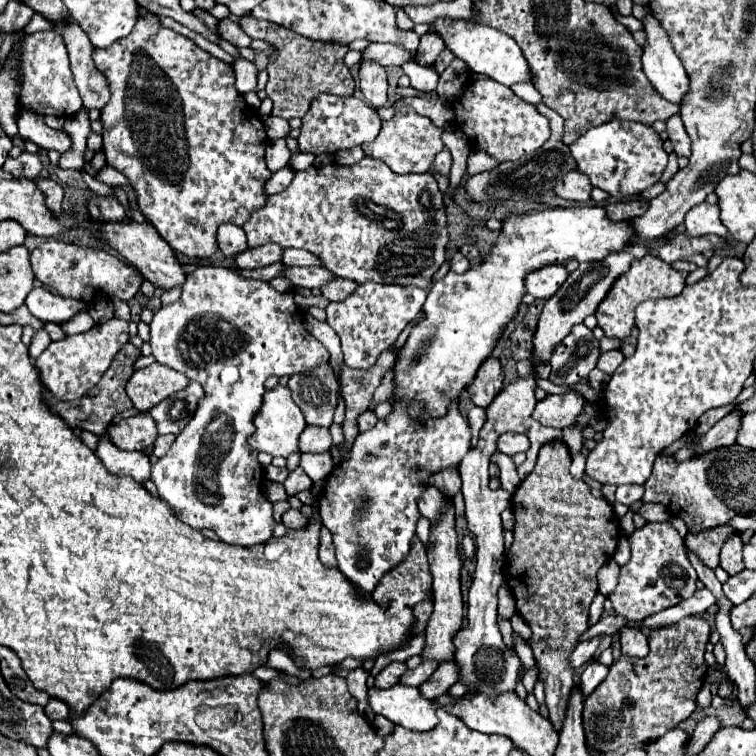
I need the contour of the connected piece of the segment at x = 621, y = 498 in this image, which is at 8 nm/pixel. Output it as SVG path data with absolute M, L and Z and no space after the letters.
M620 485L616 489L616 501L624 503L624 505L632 505L634 501L640 501L644 495L644 487L642 485Z

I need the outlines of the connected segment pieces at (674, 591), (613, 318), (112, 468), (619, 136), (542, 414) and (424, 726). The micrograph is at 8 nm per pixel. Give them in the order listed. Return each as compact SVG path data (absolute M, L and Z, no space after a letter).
M668 521L646 523L642 529L636 529L628 541L632 547L632 559L620 569L618 587L610 595L612 607L618 615L624 615L628 621L640 621L694 595L696 571L688 563L684 539Z
M646 255L644 259L632 261L630 271L626 271L624 275L620 275L616 279L616 283L612 285L606 299L598 305L598 309L596 309L598 327L604 331L606 337L624 339L634 327L634 309L638 303L648 301L648 299L658 299L658 297L676 297L682 293L684 287L686 287L686 273L672 269L662 259L658 259L654 255Z
M106 435L100 437L96 455L102 459L104 467L112 473L112 475L126 475L132 477L136 483L144 483L150 479L150 461L142 451L118 451L118 447L112 447L112 443L108 443Z
M612 119L584 131L570 145L570 155L576 161L576 169L590 179L592 187L602 189L616 199L628 199L646 191L660 179L668 163L662 137L652 127L638 121L620 119Z
M578 393L564 395L548 395L544 401L538 401L532 417L536 417L542 425L564 429L578 421L584 413L584 405L588 401Z
M394 685L390 689L368 689L368 699L378 715L384 715L394 725L410 731L430 731L436 727L438 717L432 701L420 695L418 687Z

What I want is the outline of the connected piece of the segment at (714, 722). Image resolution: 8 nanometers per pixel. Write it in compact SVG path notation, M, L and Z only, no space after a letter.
M710 715L710 717L702 717L692 733L692 739L688 743L688 753L696 755L702 751L702 747L708 743L708 739L712 739L712 735L720 729L720 719Z

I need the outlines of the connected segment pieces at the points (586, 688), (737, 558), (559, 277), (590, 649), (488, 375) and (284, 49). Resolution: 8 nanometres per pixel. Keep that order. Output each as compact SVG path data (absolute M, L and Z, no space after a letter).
M592 661L584 673L582 673L582 681L580 681L580 693L582 693L582 699L586 699L602 681L604 677L608 675L608 667L606 665L600 665L596 661Z
M732 535L732 539L728 539L728 543L724 543L724 547L720 551L720 567L728 575L736 575L736 573L740 573L744 569L740 535Z
M552 265L552 267L544 267L544 269L528 275L526 289L536 299L550 299L562 287L562 283L566 279L568 279L566 267L564 265Z
M600 635L600 637L594 637L594 639L588 639L588 641L582 641L578 647L576 647L576 651L572 651L572 655L570 655L570 667L572 669L578 669L580 665L584 665L586 661L590 661L594 655L596 655L596 649L598 649L598 645L600 645L600 639L602 639L604 635Z
M490 357L480 365L480 371L474 379L474 383L468 387L470 399L474 401L476 407L488 407L494 397L500 393L502 389L502 381L504 381L504 371L498 359Z
M242 17L240 29L250 39L262 39L270 43L276 51L276 59L268 61L268 85L266 95L272 99L274 117L290 119L290 117L304 117L304 111L308 109L308 103L320 95L320 93L332 93L338 97L348 97L354 93L354 79L344 65L344 55L348 51L348 45L332 43L332 41L312 41L296 35L294 31L288 31L286 27L256 19L256 17Z

